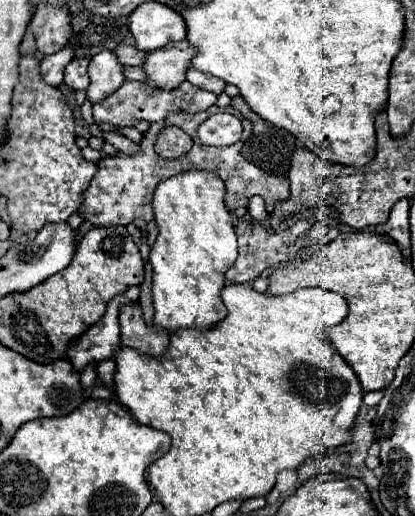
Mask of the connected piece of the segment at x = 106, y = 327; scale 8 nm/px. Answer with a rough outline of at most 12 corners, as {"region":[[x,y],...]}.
{"region":[[117,296],[107,312],[77,338],[67,358],[81,372],[111,358],[119,334],[119,308],[135,300]]}

